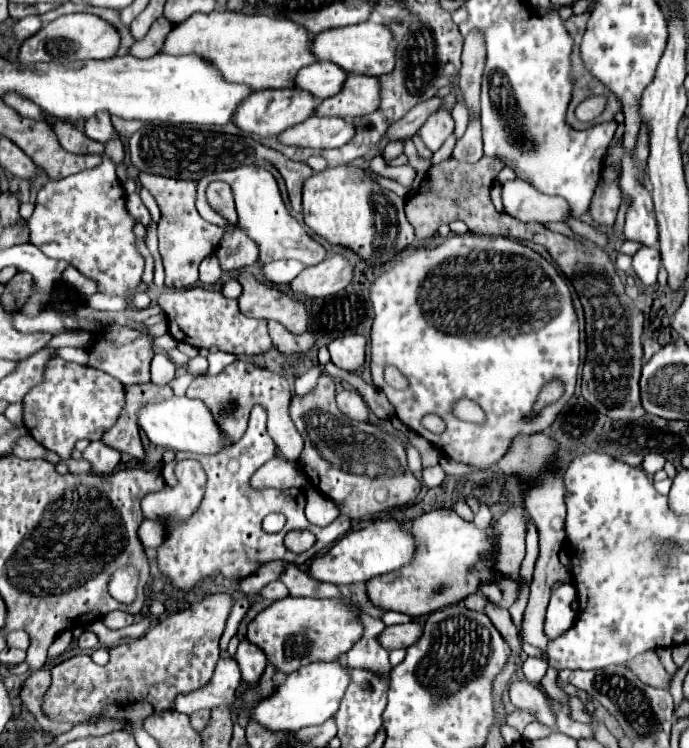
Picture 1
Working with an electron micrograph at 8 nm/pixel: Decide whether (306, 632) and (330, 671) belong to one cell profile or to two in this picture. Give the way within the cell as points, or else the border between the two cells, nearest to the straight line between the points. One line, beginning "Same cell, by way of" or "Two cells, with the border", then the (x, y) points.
Two cells, with the border (288, 675), (292, 674), (293, 671), (299, 670), (302, 666), (307, 666), (314, 662), (333, 662), (343, 657)

